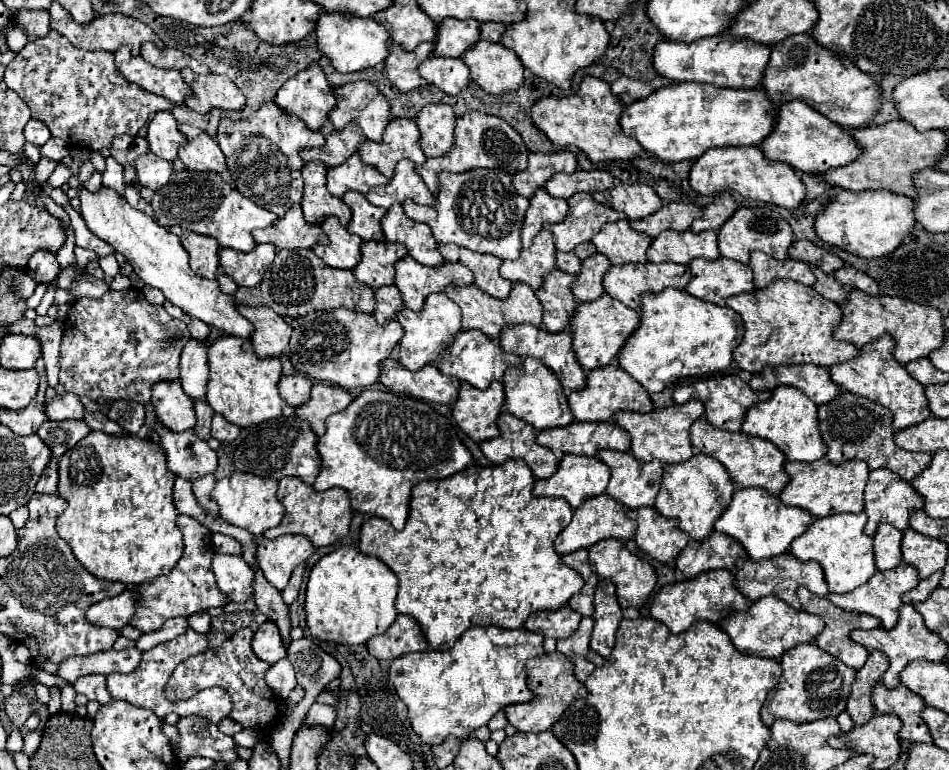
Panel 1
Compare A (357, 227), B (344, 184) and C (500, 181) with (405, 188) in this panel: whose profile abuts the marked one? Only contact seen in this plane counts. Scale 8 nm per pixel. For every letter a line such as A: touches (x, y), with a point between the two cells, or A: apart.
A: touches (375, 204)
B: touches (376, 187)
C: touches (421, 204)

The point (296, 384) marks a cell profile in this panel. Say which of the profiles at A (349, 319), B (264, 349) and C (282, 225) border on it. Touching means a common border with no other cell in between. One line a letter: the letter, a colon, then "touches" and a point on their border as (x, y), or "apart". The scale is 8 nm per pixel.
A: touches (305, 376)
B: apart
C: apart

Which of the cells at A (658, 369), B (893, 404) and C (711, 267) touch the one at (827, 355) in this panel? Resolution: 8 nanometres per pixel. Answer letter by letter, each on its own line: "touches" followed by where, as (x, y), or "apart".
A: touches (742, 331)
B: touches (846, 360)
C: touches (738, 294)

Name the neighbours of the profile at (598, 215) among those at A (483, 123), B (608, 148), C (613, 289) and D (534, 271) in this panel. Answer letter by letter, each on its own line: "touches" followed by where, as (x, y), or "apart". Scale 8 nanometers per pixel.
A: apart
B: apart
C: apart
D: touches (553, 238)

